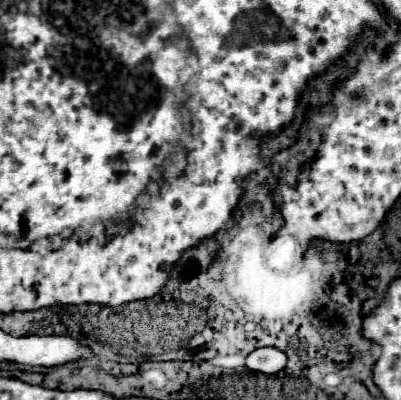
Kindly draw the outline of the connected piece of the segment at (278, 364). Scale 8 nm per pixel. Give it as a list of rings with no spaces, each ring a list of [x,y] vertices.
[[[260,347],[246,357],[246,367],[264,375],[276,375],[286,367],[286,355],[274,347]]]

